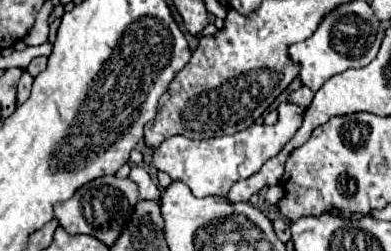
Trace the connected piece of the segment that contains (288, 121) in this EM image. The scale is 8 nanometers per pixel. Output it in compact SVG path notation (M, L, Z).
M281 103L277 107L277 123L275 125L249 125L243 131L237 131L229 137L213 137L207 141L191 141L187 137L171 137L159 145L153 153L153 165L159 171L165 171L171 179L185 183L195 197L207 195L227 195L235 181L247 179L255 175L267 159L277 155L285 143L295 135L295 131L303 123L305 109L295 103Z

